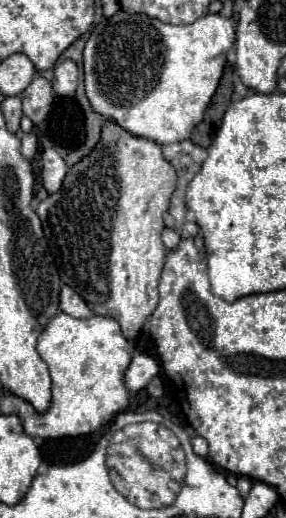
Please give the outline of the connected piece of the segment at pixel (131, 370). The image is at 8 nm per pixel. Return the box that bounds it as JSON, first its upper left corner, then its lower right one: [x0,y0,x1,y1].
[126,353,160,393]

